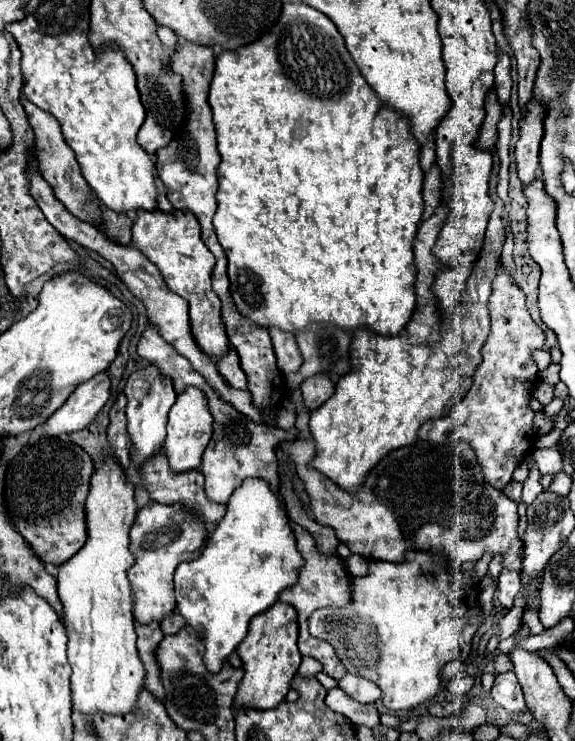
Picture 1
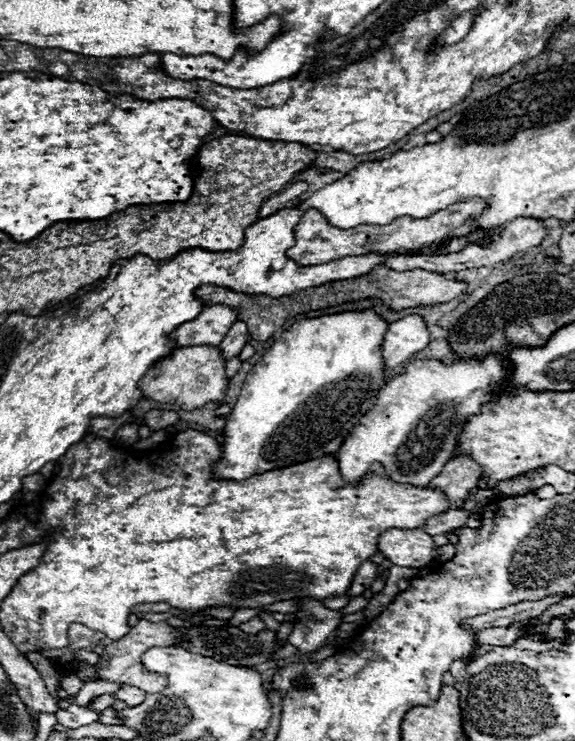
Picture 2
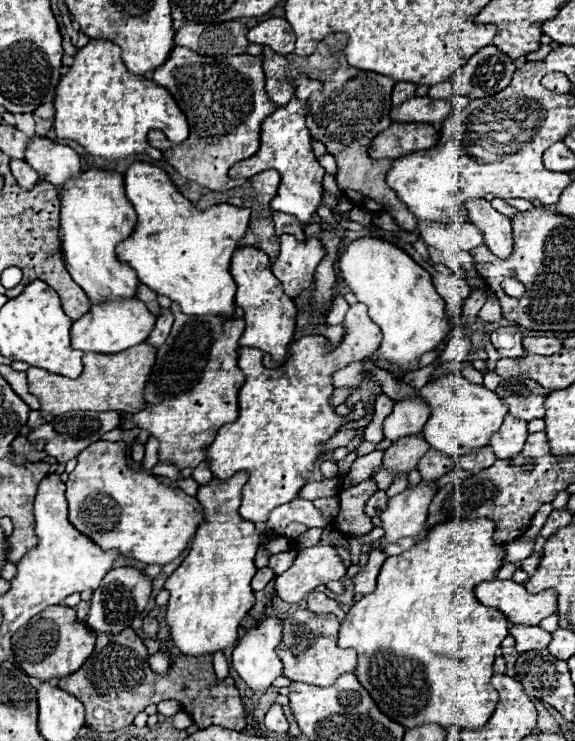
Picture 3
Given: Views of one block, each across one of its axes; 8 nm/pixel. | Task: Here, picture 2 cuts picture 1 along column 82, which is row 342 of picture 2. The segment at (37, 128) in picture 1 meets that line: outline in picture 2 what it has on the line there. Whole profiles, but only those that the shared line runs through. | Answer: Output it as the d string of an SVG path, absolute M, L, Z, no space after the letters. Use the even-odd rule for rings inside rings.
M210 306L192 322L174 330L172 338L178 346L218 346L236 320L236 310L230 306Z

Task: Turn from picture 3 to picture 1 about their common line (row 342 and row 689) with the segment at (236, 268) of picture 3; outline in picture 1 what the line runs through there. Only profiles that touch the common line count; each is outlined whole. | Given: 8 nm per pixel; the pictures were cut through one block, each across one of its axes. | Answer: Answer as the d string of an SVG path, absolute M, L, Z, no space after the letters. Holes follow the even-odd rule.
M276 602L268 610L260 612L250 620L250 628L246 634L246 640L238 646L238 654L244 662L244 678L240 682L238 694L236 694L236 706L252 706L258 710L268 710L278 706L288 690L290 680L298 672L298 664L302 660L298 646L298 616L294 606L286 602Z

